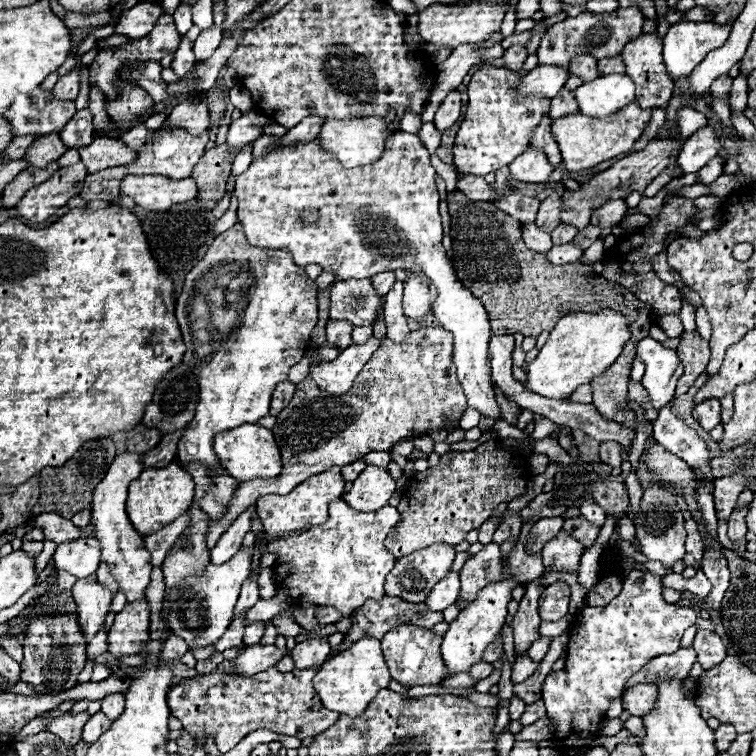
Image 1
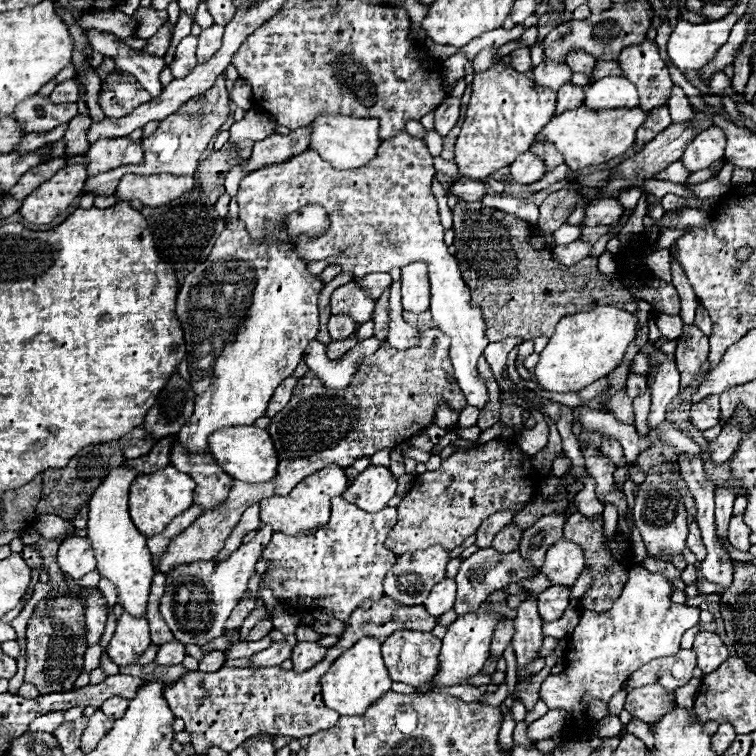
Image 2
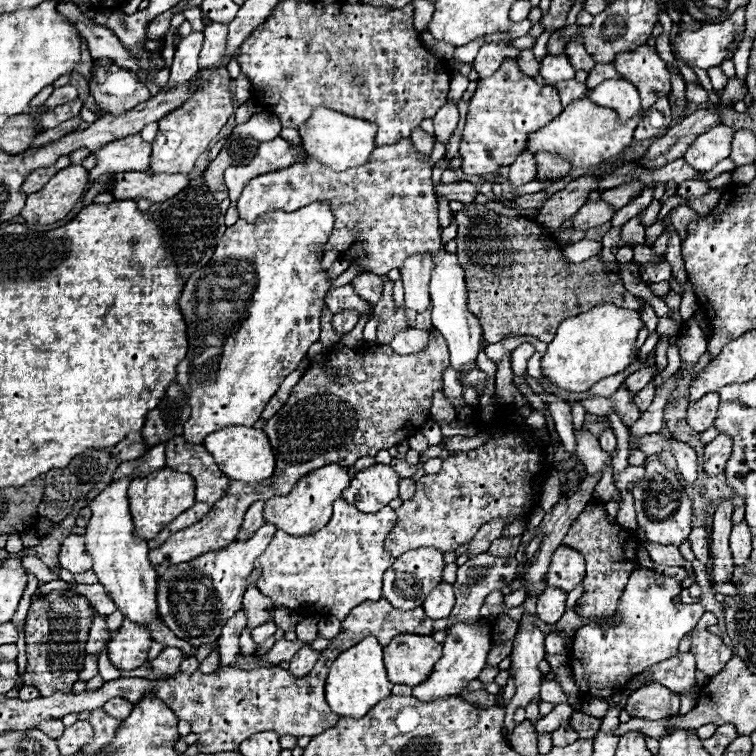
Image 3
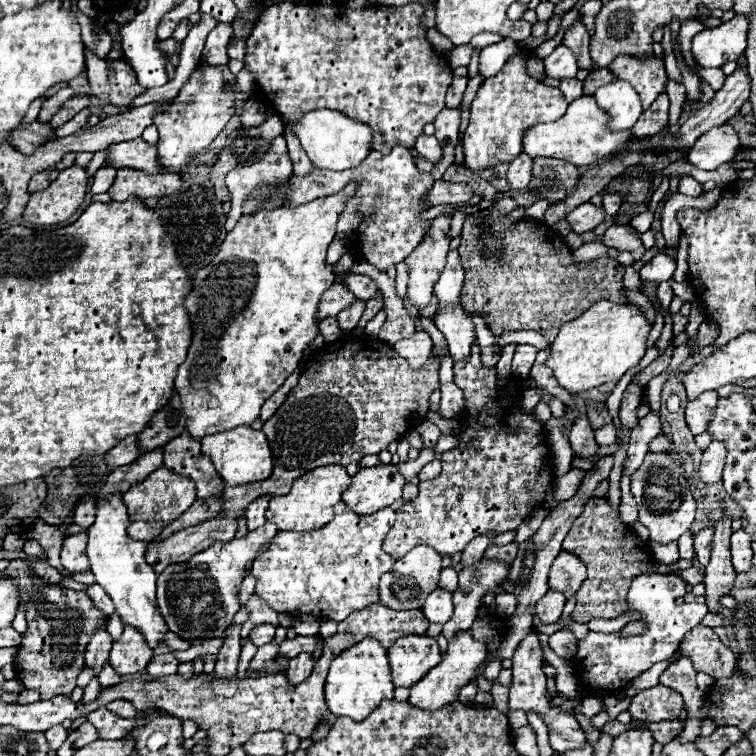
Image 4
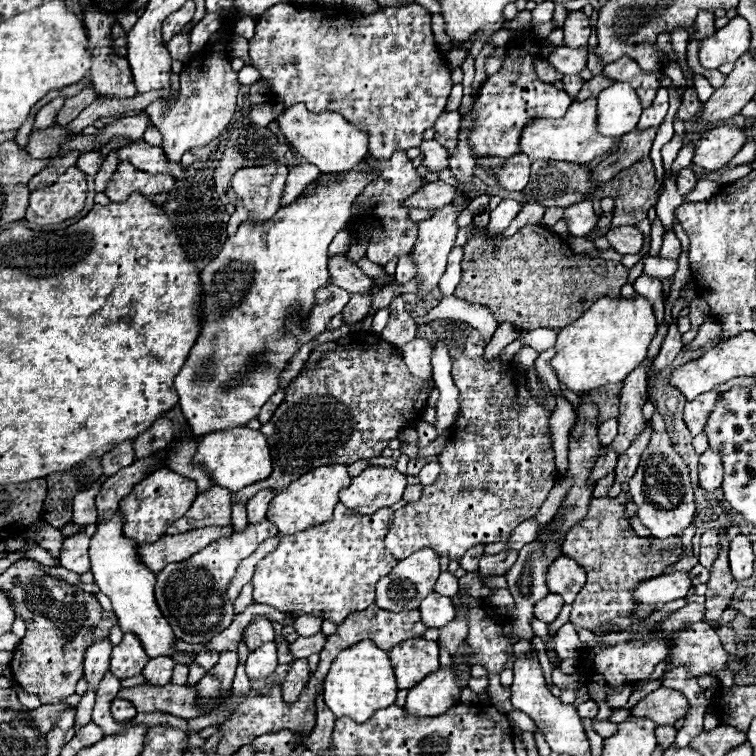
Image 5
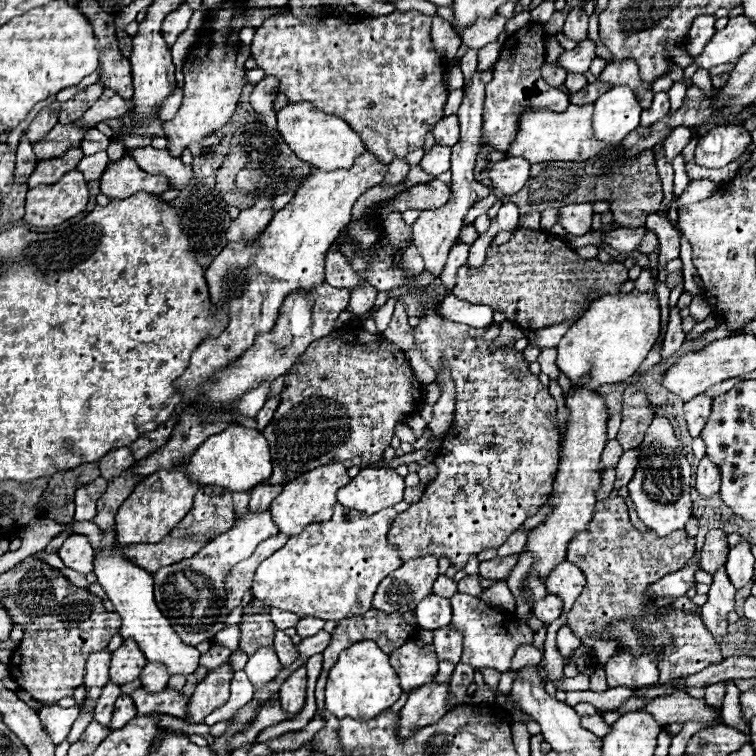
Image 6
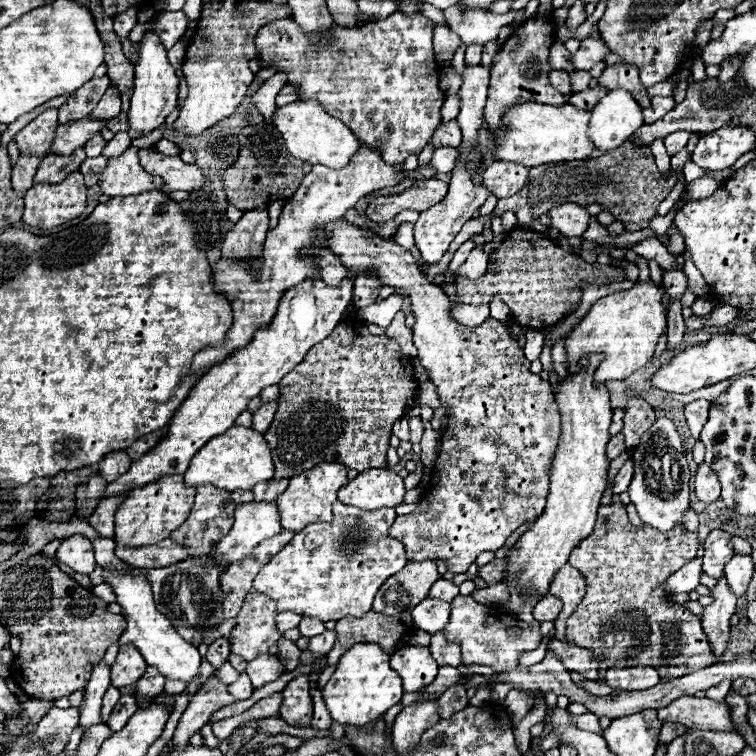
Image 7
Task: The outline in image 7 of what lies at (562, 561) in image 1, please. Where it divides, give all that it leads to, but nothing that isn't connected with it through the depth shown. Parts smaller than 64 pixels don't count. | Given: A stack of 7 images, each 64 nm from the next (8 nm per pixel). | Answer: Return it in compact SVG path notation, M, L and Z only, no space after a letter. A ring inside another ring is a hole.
M570 564L564 566L560 570L560 574L556 574L556 578L552 580L550 584L550 594L560 598L564 602L564 608L562 612L558 614L556 618L556 638L566 642L564 638L564 626L566 626L566 620L568 616L576 610L576 606L582 602L584 594L586 594L586 580L582 578L582 574L578 570L574 570Z

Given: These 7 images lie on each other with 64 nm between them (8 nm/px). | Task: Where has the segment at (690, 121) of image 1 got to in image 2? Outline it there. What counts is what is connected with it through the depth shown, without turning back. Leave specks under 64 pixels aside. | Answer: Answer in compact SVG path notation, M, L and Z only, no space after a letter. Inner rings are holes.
M676 84L672 86L672 96L668 100L668 108L670 108L670 114L672 114L674 122L688 122L694 116L694 110L688 102L688 96Z

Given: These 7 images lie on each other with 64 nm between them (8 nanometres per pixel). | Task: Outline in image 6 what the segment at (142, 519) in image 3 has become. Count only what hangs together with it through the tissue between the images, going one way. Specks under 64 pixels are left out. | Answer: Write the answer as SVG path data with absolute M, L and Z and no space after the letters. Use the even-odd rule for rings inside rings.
M158 472L140 482L124 500L116 514L116 540L120 544L156 544L170 534L170 530L188 514L192 498L198 492L184 472Z

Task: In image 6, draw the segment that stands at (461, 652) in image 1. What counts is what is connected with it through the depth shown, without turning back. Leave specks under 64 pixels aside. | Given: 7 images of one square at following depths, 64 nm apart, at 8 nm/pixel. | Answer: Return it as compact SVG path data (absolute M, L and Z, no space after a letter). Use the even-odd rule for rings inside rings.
M430 682L414 690L408 696L404 708L400 710L398 736L406 740L416 730L438 722L446 714L446 698L448 698L448 684Z

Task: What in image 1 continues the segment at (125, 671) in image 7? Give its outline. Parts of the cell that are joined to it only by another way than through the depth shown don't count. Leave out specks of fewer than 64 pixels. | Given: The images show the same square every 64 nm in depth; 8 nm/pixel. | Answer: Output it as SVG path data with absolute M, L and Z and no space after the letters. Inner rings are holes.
M146 600L126 604L124 610L116 614L114 626L108 632L108 652L116 660L138 654L148 640L148 626L150 612Z

